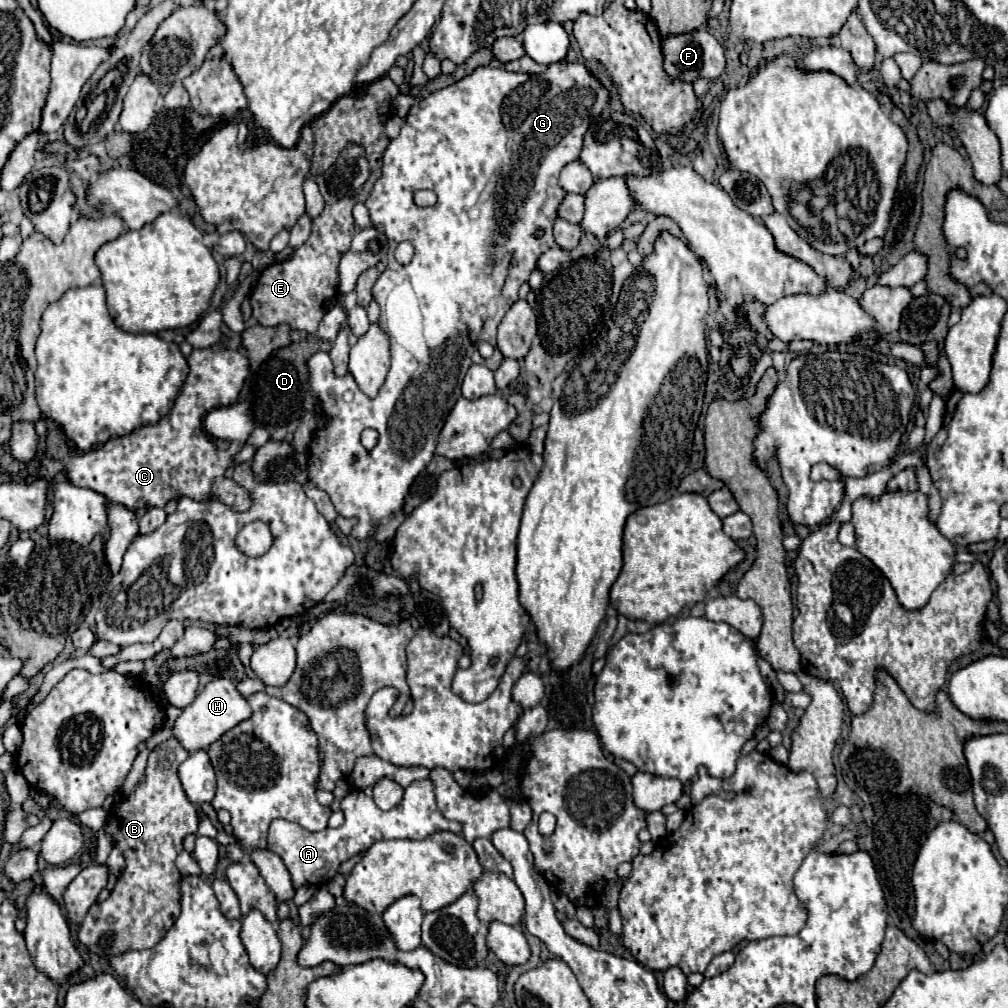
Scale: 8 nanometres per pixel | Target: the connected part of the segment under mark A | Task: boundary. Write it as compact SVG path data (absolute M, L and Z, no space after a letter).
M416 780L410 786L404 788L404 798L402 802L388 810L382 812L372 796L366 796L364 790L352 790L352 794L342 798L342 812L344 812L344 824L340 828L326 828L320 832L308 832L296 822L288 822L282 818L276 818L270 828L268 828L268 848L274 850L284 866L288 868L292 876L292 886L322 886L330 878L336 876L338 866L358 854L362 848L372 846L378 840L384 838L410 838L410 840L422 840L434 832L440 830L450 830L454 834L462 832L462 826L458 822L446 820L440 810L436 808L436 796L434 796L434 786L430 780Z

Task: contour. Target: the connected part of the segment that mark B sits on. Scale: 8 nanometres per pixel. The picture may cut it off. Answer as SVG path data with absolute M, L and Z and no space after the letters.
M176 738L158 744L148 756L144 780L136 784L130 796L116 802L106 818L106 832L122 852L126 868L110 896L104 902L92 904L80 924L78 942L96 956L112 958L128 950L152 948L180 916L182 874L174 860L182 852L182 840L198 832L196 808L186 798L178 778L178 766L186 758L188 752Z

